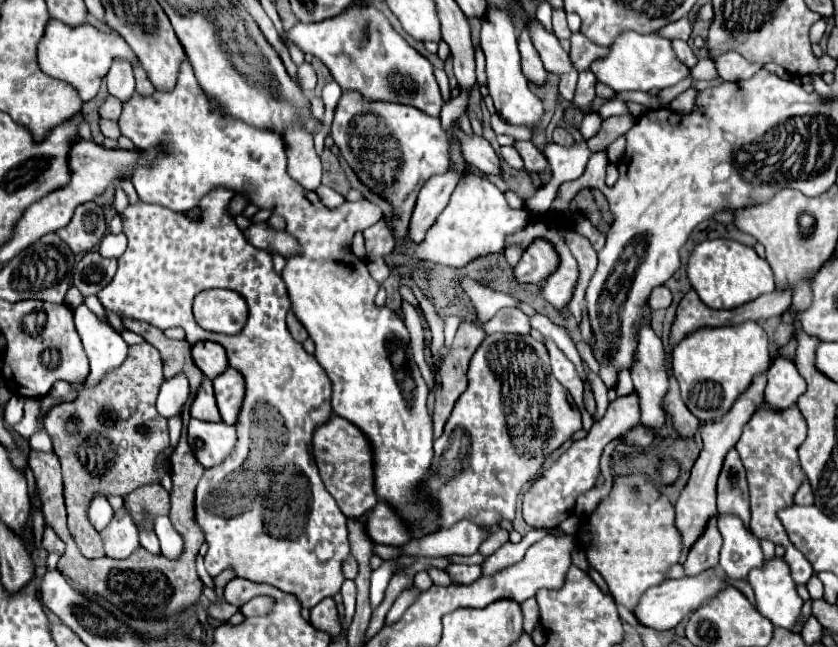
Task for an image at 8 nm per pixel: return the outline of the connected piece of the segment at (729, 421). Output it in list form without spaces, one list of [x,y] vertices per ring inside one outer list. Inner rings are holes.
[[[760,375],[758,379],[754,379],[750,389],[734,403],[734,407],[720,421],[705,423],[699,429],[702,441],[704,441],[704,449],[700,451],[700,457],[696,459],[696,463],[692,467],[690,481],[684,487],[684,491],[682,491],[680,499],[678,499],[678,505],[676,505],[676,527],[678,527],[680,535],[682,535],[682,561],[680,563],[684,563],[690,545],[702,535],[702,531],[706,527],[706,521],[712,515],[716,515],[716,479],[720,475],[722,461],[724,461],[726,453],[740,439],[742,427],[750,421],[752,413],[756,411],[756,405],[764,399],[764,387],[766,387],[766,375]]]

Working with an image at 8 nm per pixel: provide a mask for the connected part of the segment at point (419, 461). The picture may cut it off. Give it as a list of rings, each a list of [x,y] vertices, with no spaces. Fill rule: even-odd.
[[[184,63],[178,75],[178,83],[174,91],[162,93],[156,91],[152,97],[142,97],[134,93],[126,103],[120,115],[120,133],[130,137],[138,151],[142,151],[142,163],[138,163],[132,183],[140,201],[154,203],[168,207],[172,211],[188,211],[194,209],[208,191],[218,187],[230,189],[238,195],[246,195],[246,199],[256,205],[258,209],[268,209],[286,219],[286,233],[292,235],[298,245],[300,253],[286,257],[286,267],[282,271],[282,281],[286,283],[290,309],[294,311],[296,319],[306,327],[310,339],[316,345],[316,359],[328,373],[334,393],[332,393],[332,409],[336,415],[356,423],[362,429],[374,449],[374,485],[380,499],[388,501],[398,509],[404,521],[412,527],[414,537],[422,537],[440,529],[438,517],[434,507],[424,503],[416,495],[418,483],[426,479],[432,465],[432,419],[426,411],[426,397],[428,385],[412,359],[410,349],[410,333],[400,319],[400,315],[388,307],[378,307],[374,297],[378,293],[378,283],[372,279],[368,271],[368,263],[362,257],[352,253],[352,237],[356,231],[364,231],[366,227],[374,225],[382,211],[378,205],[370,201],[360,203],[344,203],[338,209],[328,209],[322,203],[312,203],[308,193],[286,173],[286,153],[284,153],[284,139],[276,131],[256,129],[248,123],[236,121],[210,99],[200,89],[192,65]],[[158,145],[166,145],[166,153],[158,155]],[[250,179],[254,185],[252,191],[244,191],[244,181]]]

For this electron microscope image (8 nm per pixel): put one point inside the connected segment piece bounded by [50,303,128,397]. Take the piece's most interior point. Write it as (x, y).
(106, 349)

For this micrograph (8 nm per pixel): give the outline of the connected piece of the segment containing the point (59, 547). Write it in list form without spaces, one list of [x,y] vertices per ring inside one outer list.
[[[46,527],[46,529],[44,529],[44,535],[46,535],[46,539],[42,537],[42,545],[44,545],[48,551],[64,553],[64,543],[62,543],[62,539],[52,531],[52,527]]]

